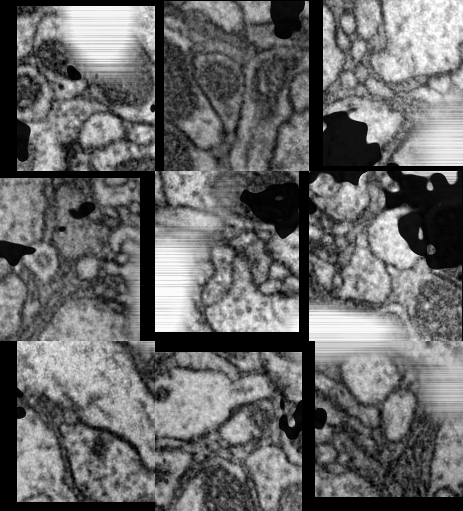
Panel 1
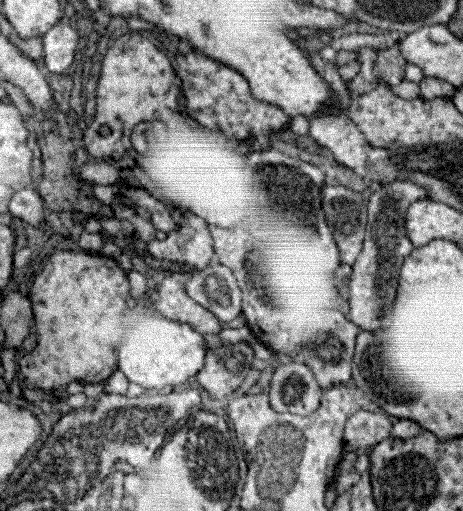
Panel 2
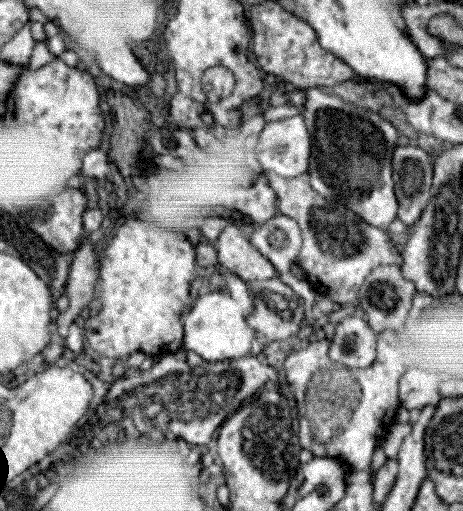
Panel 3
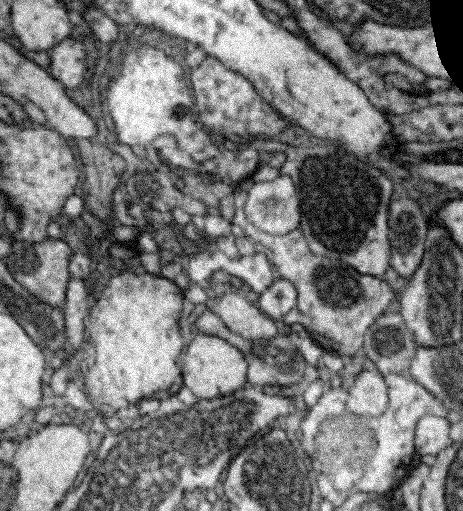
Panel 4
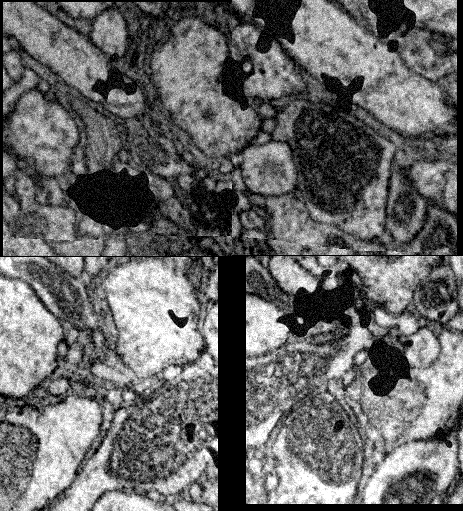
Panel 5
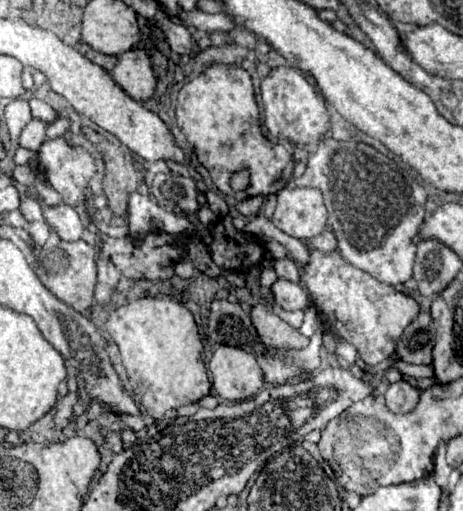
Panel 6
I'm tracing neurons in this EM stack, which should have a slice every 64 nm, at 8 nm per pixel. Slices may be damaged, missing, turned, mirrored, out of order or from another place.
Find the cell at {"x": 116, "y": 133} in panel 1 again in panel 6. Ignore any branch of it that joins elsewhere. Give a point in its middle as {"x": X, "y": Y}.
{"x": 457, "y": 449}

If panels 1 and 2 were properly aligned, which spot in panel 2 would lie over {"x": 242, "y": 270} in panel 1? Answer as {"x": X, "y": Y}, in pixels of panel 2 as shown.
{"x": 383, "y": 69}

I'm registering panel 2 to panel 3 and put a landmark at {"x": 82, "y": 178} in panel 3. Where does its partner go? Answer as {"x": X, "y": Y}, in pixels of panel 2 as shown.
{"x": 8, "y": 215}

